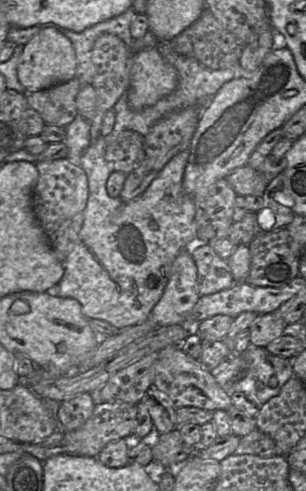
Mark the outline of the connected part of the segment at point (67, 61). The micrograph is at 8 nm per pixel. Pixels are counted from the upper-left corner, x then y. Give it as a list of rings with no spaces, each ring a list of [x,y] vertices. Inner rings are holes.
[[[57,27],[41,29],[24,47],[17,63],[18,80],[26,92],[37,92],[75,77],[77,59],[70,40]]]

